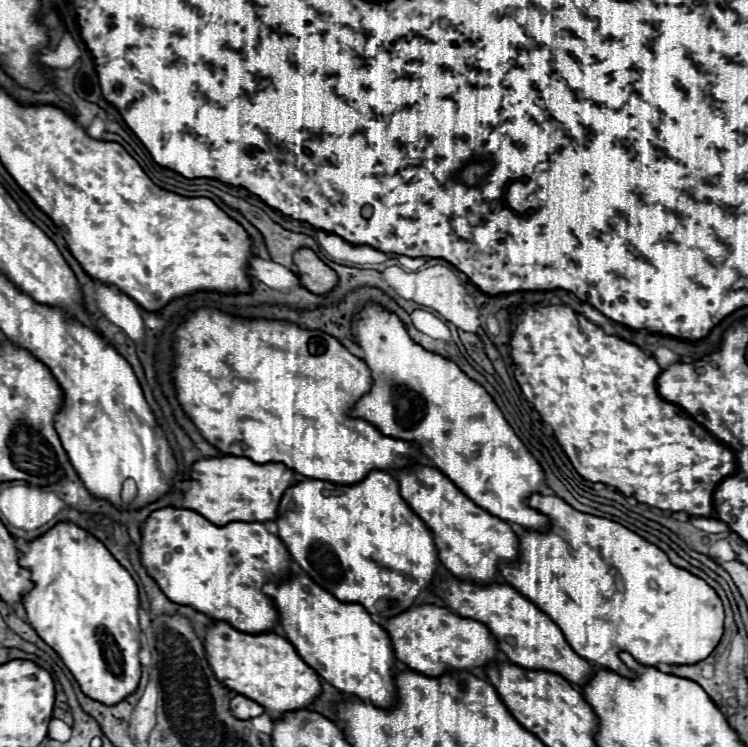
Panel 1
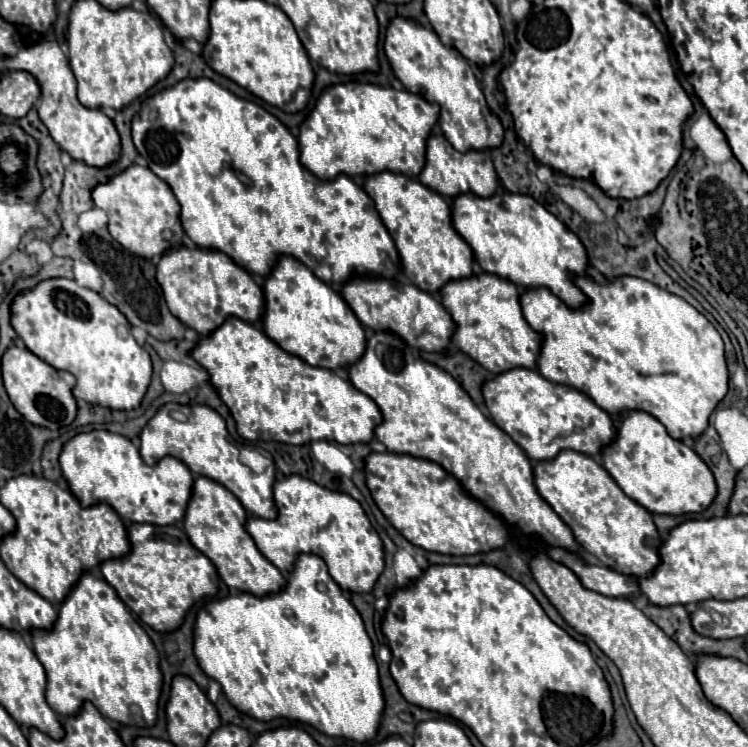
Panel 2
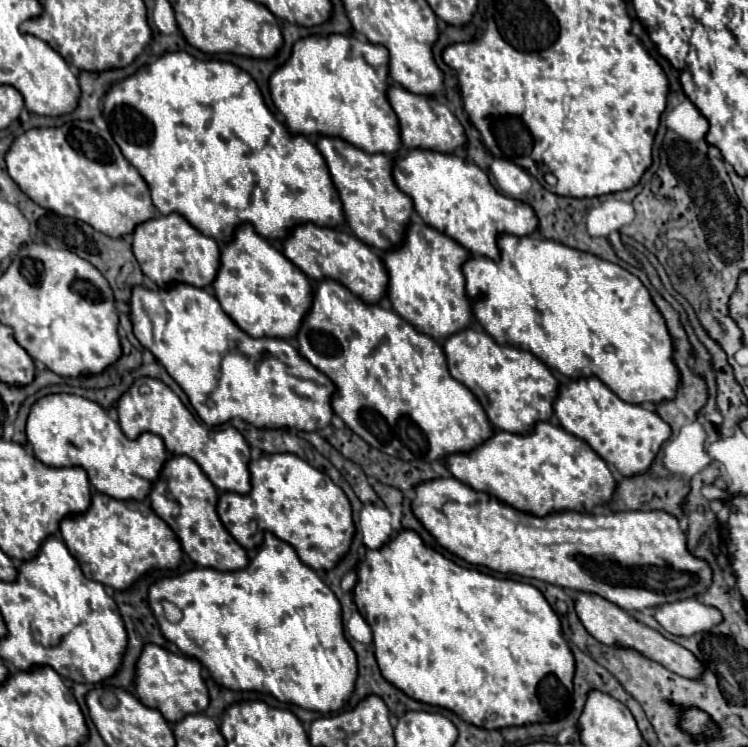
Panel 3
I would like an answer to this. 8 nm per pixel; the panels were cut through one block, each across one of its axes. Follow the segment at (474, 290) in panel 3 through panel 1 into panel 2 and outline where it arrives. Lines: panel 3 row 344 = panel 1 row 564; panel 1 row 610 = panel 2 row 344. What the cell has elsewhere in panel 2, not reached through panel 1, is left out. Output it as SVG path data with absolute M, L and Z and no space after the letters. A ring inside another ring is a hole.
M588 276L576 278L578 288L590 300L578 310L568 308L550 290L534 288L520 298L524 318L528 324L544 334L538 370L556 384L566 384L586 392L594 404L612 416L626 414L630 410L644 410L660 420L668 434L676 440L700 438L708 428L708 418L718 402L728 394L728 368L724 358L724 342L718 330L684 298L674 296L648 280L622 276L600 286Z

